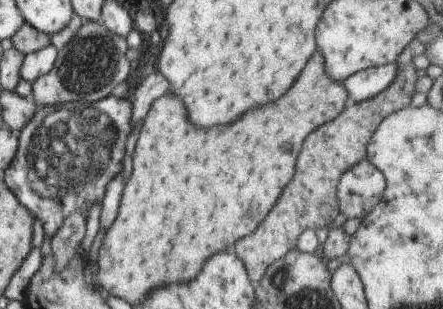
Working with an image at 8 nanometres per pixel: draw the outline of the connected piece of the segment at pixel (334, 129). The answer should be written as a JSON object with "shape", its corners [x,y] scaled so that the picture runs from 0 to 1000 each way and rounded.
{"shape":[[[914,155],[896,188],[896,236],[885,272],[840,317],[804,333],[786,356],[763,372],[758,388],[722,408],[709,421],[682,472],[682,492],[668,524],[668,563],[659,570],[655,595],[641,608],[637,634],[628,641],[614,686],[596,706],[587,738],[546,770],[533,790],[537,828],[551,841],[560,867],[560,893],[573,926],[587,913],[603,874],[603,861],[637,835],[650,812],[668,803],[673,764],[695,738],[743,735],[765,693],[761,602],[767,573],[788,544],[828,511],[828,466],[844,424],[856,411],[865,382],[889,359],[907,356],[928,337],[939,275],[944,233],[935,214],[932,188],[939,181],[935,155]]]}

